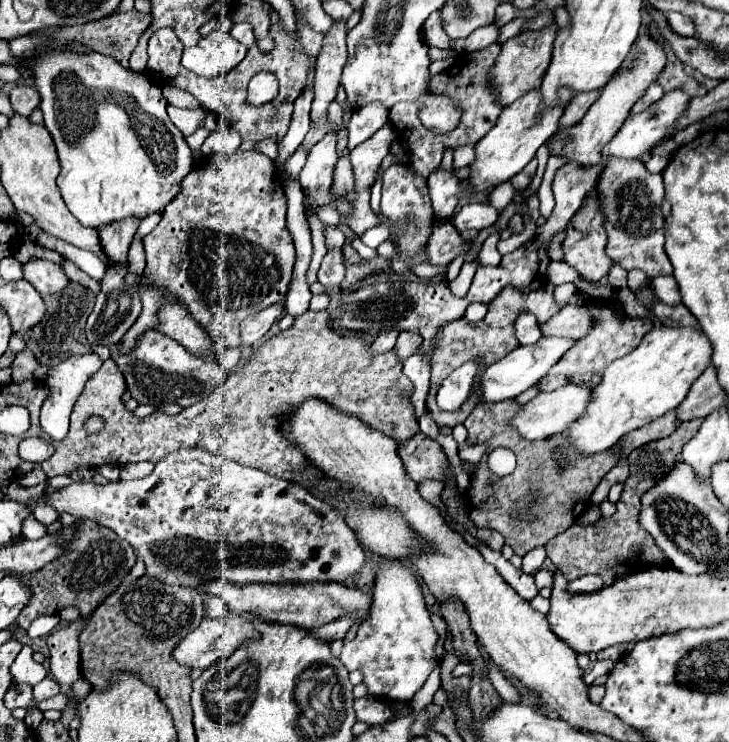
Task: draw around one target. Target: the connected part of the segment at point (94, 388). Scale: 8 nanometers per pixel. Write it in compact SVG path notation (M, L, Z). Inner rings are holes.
M328 311L304 313L302 317L296 319L294 327L290 327L288 331L280 331L276 337L264 341L260 349L252 355L252 359L242 369L234 371L226 379L226 383L212 393L212 397L206 397L172 417L156 411L150 417L140 419L132 411L128 411L122 401L122 395L126 391L124 375L118 371L114 359L106 359L104 365L98 369L98 373L94 373L84 385L84 391L80 393L72 409L68 435L62 441L52 441L54 455L42 463L44 473L48 477L56 477L56 475L66 475L80 465L100 467L110 463L110 465L122 467L126 463L140 463L140 461L156 463L158 459L162 459L174 449L204 447L210 453L226 455L228 459L240 465L256 467L270 475L278 475L280 479L294 481L296 469L300 469L300 465L312 465L312 463L308 461L308 457L304 457L304 453L300 453L300 449L296 449L296 445L292 445L292 441L288 441L288 437L284 437L282 421L286 415L290 415L296 407L300 407L310 397L320 399L332 407L338 407L342 409L342 413L358 417L370 429L376 429L392 437L398 445L402 445L408 437L418 433L418 419L414 413L414 405L410 401L414 385L402 373L402 361L396 357L396 349L390 349L388 353L372 353L370 345L366 345L362 339L344 337L336 333L330 327L328 317L330 317ZM92 415L104 421L104 427L100 433L88 433L84 429L86 419L90 419Z

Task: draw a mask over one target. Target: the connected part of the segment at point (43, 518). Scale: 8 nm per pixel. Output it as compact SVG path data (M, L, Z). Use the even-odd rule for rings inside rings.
M36 505L34 507L34 511L32 511L32 515L42 523L42 525L52 525L56 519L58 519L58 513L56 511L52 511L50 509L50 505Z

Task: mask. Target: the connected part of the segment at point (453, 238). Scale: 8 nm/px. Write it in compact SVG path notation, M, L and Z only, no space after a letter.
M450 221L434 223L434 231L432 231L428 247L426 247L426 255L428 255L430 263L448 265L458 255L464 255L470 249L472 249L472 241L466 243Z

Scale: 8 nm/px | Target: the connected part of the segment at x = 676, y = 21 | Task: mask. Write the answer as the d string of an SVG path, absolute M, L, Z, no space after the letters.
M668 13L666 21L668 21L668 25L672 25L674 33L680 33L682 37L692 37L694 35L694 23L686 15L682 15L682 13Z

